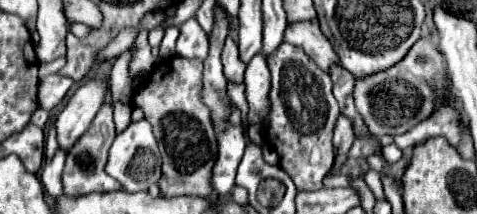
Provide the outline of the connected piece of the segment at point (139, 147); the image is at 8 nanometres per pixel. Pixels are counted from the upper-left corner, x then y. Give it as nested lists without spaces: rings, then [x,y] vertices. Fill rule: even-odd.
[[[140,119],[140,121],[132,121],[122,133],[116,135],[108,153],[106,173],[118,179],[126,191],[134,193],[134,191],[144,191],[150,183],[158,183],[160,165],[162,159],[160,159],[156,137],[152,133],[152,125],[148,123],[148,119]]]

